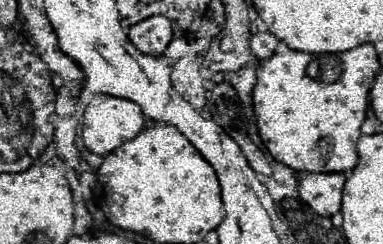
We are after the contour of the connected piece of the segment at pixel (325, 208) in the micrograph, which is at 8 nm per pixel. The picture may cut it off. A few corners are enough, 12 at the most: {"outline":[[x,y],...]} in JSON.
{"outline":[[305,174],[299,192],[319,216],[335,216],[347,179]]}

